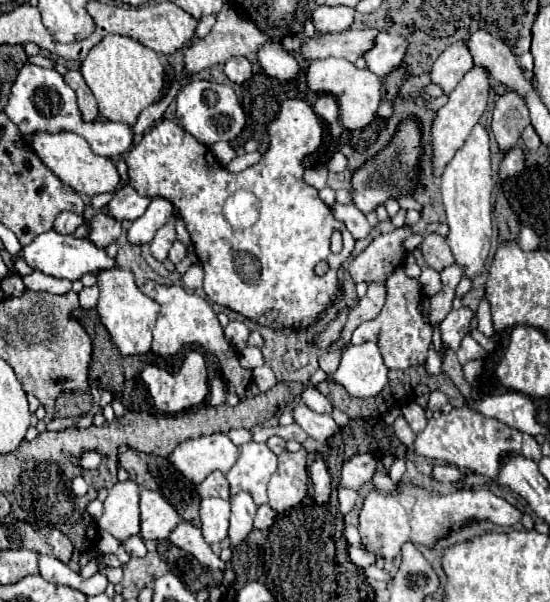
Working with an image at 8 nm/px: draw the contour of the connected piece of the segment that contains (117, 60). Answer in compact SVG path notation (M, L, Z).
M118 34L108 36L94 46L82 62L80 72L98 102L100 116L112 122L124 122L128 126L136 122L144 108L160 98L164 86L164 66L160 62L160 54L134 38Z

